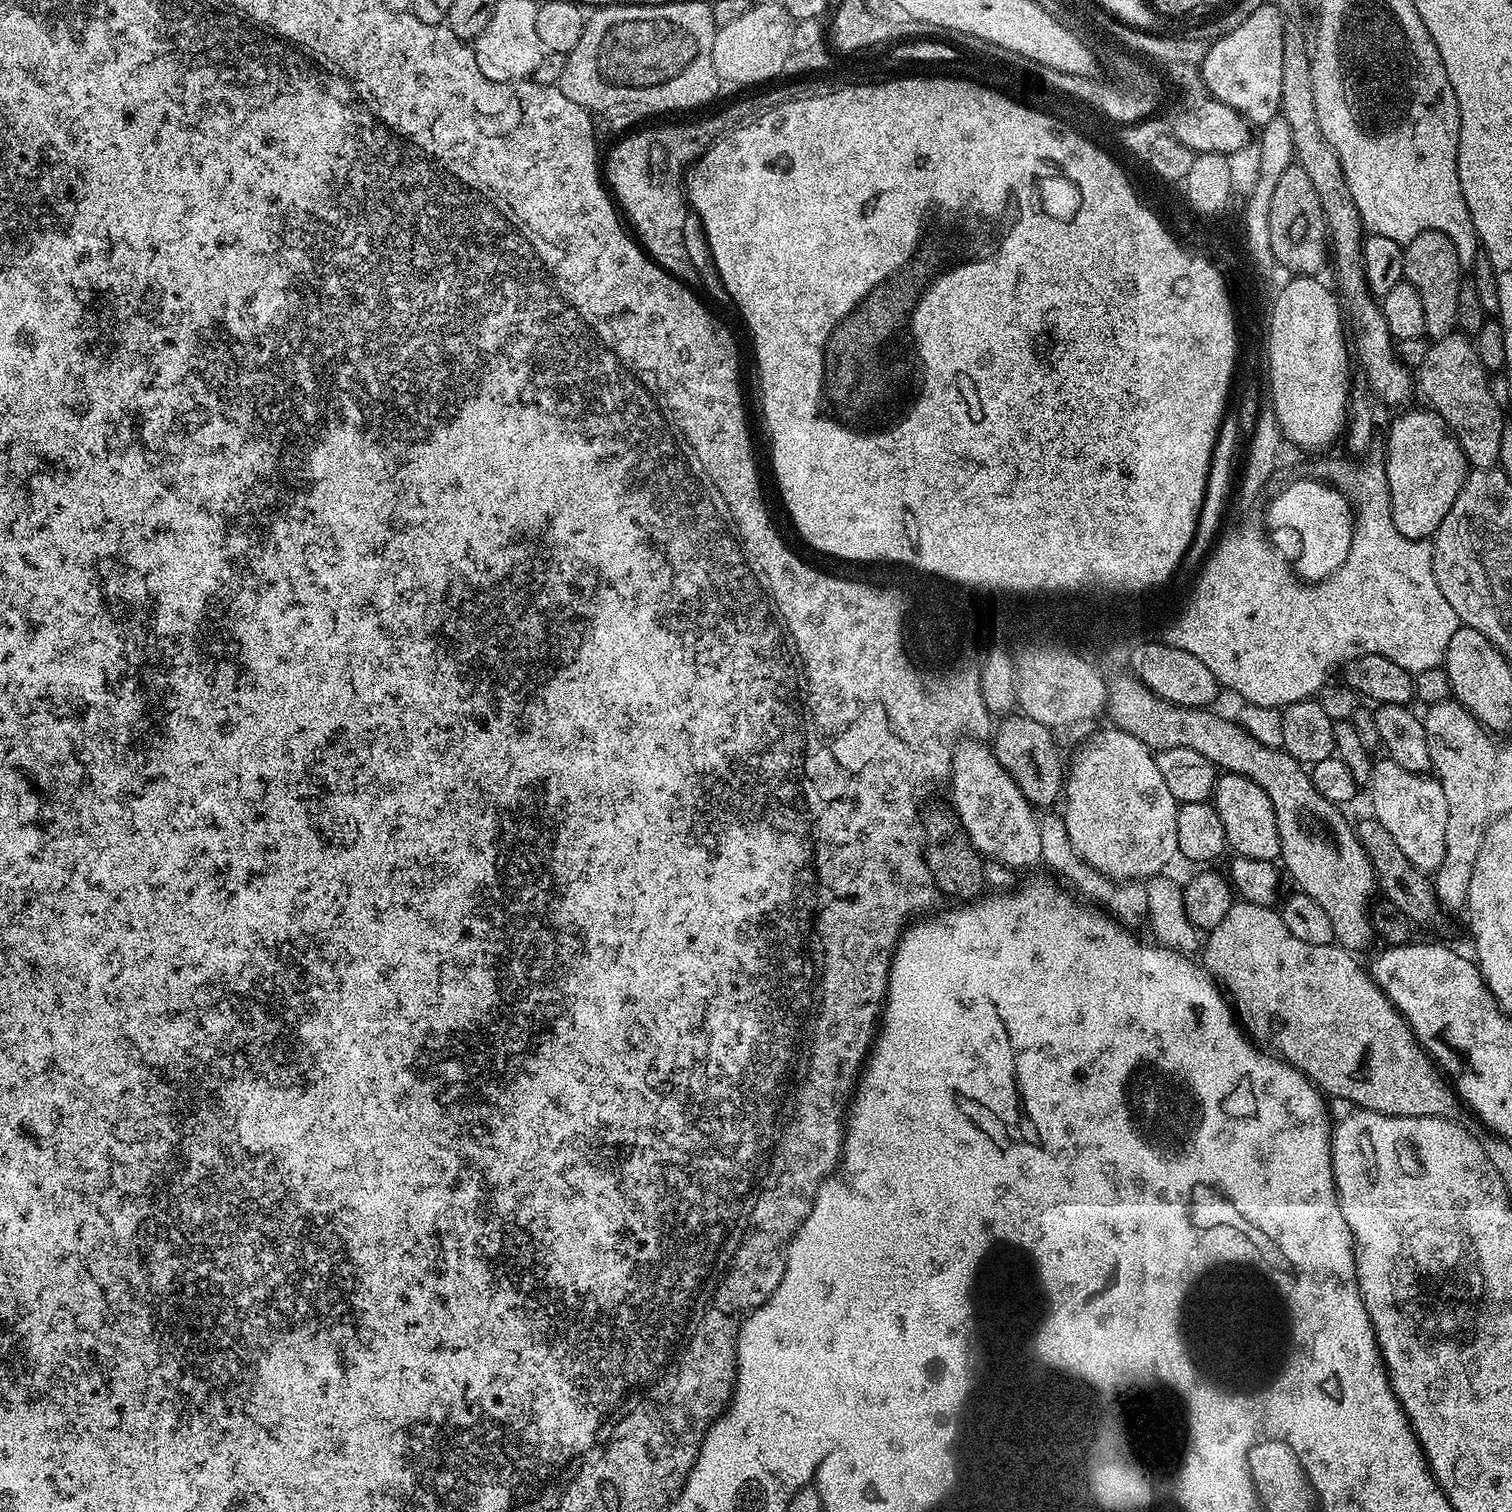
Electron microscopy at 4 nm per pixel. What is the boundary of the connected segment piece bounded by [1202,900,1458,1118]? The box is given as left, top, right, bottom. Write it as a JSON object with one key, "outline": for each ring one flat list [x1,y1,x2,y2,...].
{"outline":[[1248,900,1233,902,1226,918,1207,936,1202,948,1203,967,1222,982,1243,1031,1257,1045,1293,1064,1321,1093,1350,1098,1357,1109,1387,1116,1457,1115,1458,1097,1451,1083,1420,1047,1402,1014,1372,981,1369,969,1365,965,1363,968,1347,948,1335,942,1326,946,1302,942,1302,938,1294,938,1286,930,1286,922,1275,907,1251,904]]}

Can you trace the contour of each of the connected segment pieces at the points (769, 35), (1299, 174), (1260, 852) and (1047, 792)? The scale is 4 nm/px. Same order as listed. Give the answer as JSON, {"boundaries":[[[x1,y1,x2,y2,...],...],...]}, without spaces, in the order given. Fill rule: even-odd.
{"boundaries":[[[780,2,753,3,730,25,717,27,714,38,714,70,721,82,732,84,764,84,789,67,792,27,791,14]],[[1299,162,1284,170,1274,187,1273,202,1269,212,1270,245,1277,265,1289,268,1296,276,1316,276,1330,260,1330,237,1324,222,1324,211,1310,182,1310,174]],[[1224,772,1216,782,1214,803,1218,818,1222,822,1227,847,1235,855,1270,861,1275,861,1279,857,1278,822,1274,806,1266,790,1262,790,1262,786,1236,772]],[[1021,713,1005,715,994,734,993,754,1006,769,1023,796,1035,807,1048,806,1061,797,1064,785,1064,764,1060,762,1053,731]]]}

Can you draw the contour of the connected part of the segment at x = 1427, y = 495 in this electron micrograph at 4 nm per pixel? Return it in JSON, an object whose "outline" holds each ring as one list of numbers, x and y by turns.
{"outline":[[1427,406,1412,407,1397,411,1400,413,1388,428,1382,459,1392,521,1398,534,1411,540,1428,540,1435,537,1442,518,1450,514,1450,506,1454,506,1454,498,1458,498,1466,482,1470,465,1443,418]]}

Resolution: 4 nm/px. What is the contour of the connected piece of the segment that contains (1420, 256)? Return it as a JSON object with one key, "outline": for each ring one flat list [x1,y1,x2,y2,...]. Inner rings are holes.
{"outline":[[1426,230,1418,234,1404,249,1404,280,1418,290,1422,298,1422,314,1426,314,1426,333,1432,340,1446,338,1457,331,1456,313,1462,265,1458,250,1446,234]]}

